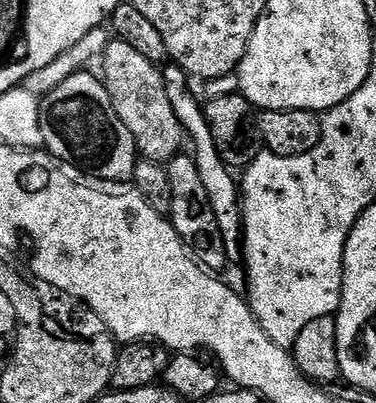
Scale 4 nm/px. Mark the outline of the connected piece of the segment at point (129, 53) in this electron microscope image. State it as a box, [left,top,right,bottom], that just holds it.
[99,40,183,164]

